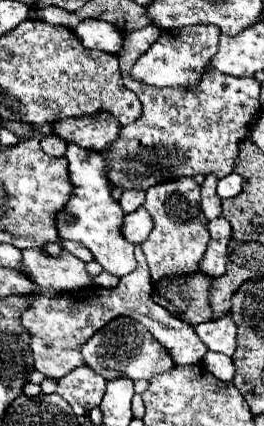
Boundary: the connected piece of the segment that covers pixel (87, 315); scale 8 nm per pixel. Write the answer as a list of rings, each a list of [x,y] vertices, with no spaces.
[[[135,246],[135,258],[137,258],[137,268],[123,276],[119,286],[113,290],[99,288],[99,286],[89,286],[77,292],[63,292],[57,296],[43,296],[41,292],[33,292],[33,300],[29,308],[21,314],[21,324],[23,328],[31,334],[31,354],[33,354],[33,366],[47,378],[63,378],[71,370],[83,364],[81,356],[81,346],[99,330],[103,328],[109,320],[127,314],[139,320],[149,328],[153,338],[169,350],[173,362],[179,366],[185,364],[199,364],[203,356],[207,354],[207,346],[199,340],[197,332],[185,324],[183,320],[175,318],[171,312],[165,308],[157,306],[151,300],[153,292],[153,282],[149,278],[147,270],[147,260],[141,250],[141,246]]]

